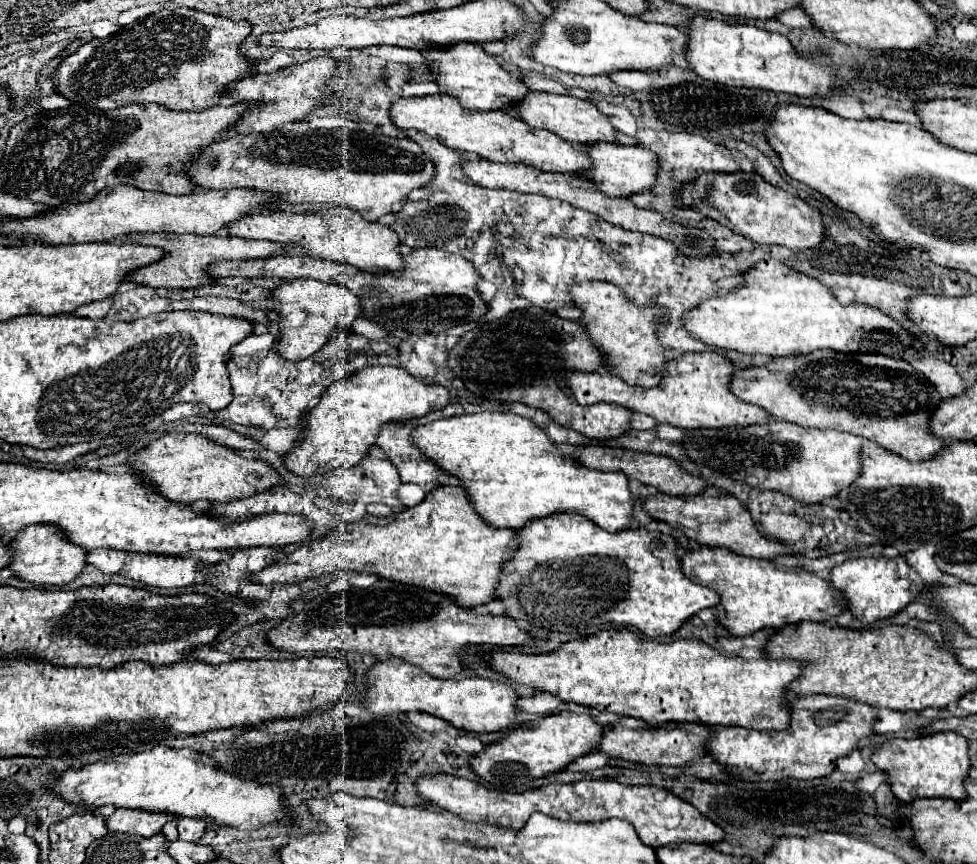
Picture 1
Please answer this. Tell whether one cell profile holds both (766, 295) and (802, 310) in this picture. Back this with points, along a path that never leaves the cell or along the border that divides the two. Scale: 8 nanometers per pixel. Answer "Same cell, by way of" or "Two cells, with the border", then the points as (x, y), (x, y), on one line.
Same cell, by way of (784, 300)

